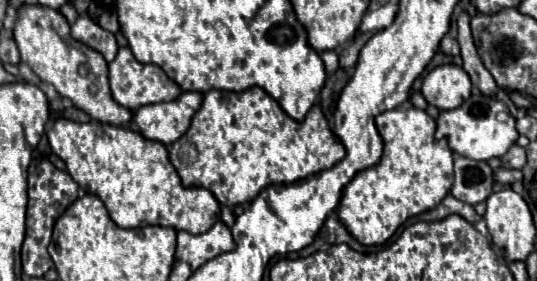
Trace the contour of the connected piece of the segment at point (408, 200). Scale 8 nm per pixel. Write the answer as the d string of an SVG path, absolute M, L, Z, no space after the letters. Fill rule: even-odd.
M407 101L401 108L379 114L375 124L383 138L383 156L379 164L353 176L337 206L339 222L365 246L385 244L405 220L433 210L453 186L453 154L447 140L433 138L435 120L425 110Z

